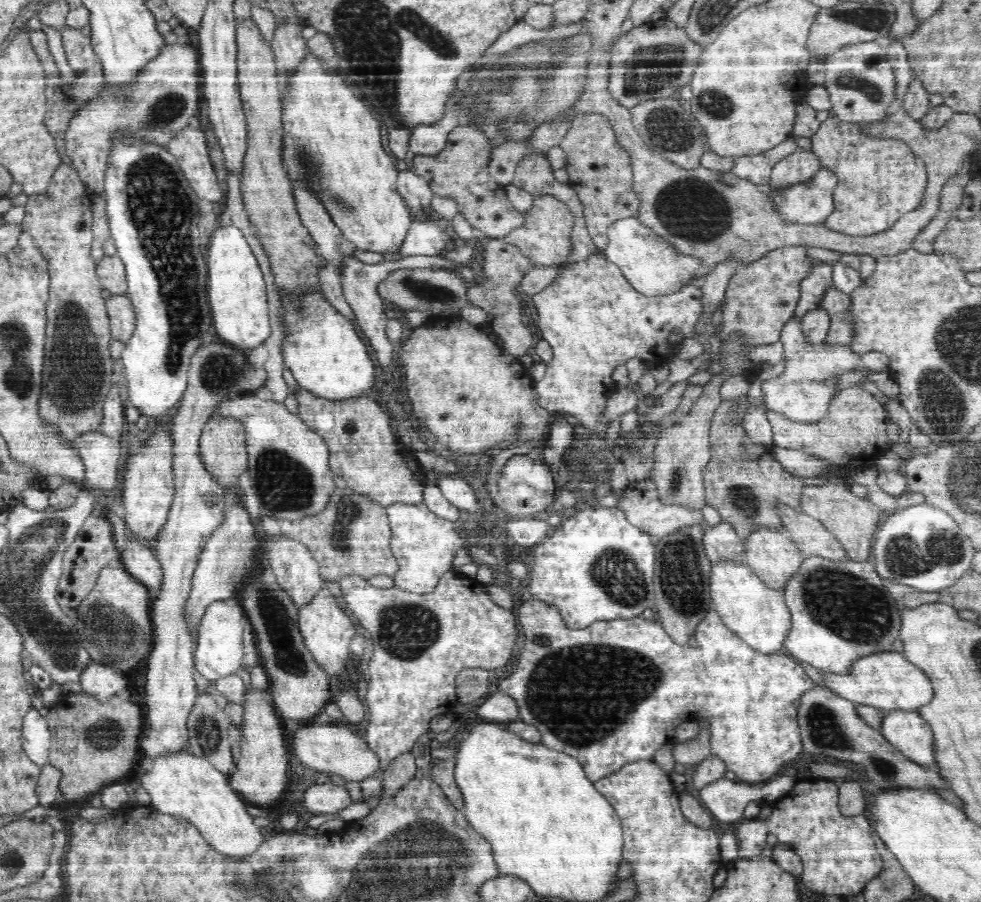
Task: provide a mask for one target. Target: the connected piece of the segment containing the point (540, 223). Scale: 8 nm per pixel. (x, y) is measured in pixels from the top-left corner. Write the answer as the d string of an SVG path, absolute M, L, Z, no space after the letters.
M534 196L532 208L524 213L525 221L522 226L512 229L503 236L503 239L517 246L532 264L538 266L563 266L572 250L570 234L575 224L574 215L569 206L552 196Z

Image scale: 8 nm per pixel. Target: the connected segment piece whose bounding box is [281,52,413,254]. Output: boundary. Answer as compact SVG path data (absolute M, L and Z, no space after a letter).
M308 52L287 83L281 85L281 117L285 127L281 158L285 170L292 181L292 190L296 182L305 184L309 192L317 196L343 237L353 242L357 249L398 254L413 222L413 215L397 189L399 171L392 162L392 156L382 148L380 122L372 115L366 102L356 98L350 84L344 84L334 70L338 68L328 68L325 62Z

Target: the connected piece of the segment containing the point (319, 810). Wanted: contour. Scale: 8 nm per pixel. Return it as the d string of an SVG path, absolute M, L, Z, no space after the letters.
M309 782L309 787L303 793L303 800L307 809L314 814L334 814L348 808L352 798L348 790L334 783L316 784Z

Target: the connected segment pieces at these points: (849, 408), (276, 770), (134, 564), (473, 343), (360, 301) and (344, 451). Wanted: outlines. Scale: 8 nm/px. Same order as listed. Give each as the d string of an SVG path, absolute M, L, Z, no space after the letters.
M859 385L848 386L830 400L827 412L818 422L802 423L788 420L780 413L768 412L767 417L773 428L773 445L802 451L810 457L814 457L821 462L828 462L832 466L832 476L848 476L850 472L858 473L858 470L870 466L874 460L886 452L886 426L890 424L890 414L886 411L886 405L882 405L876 394L871 394L870 390L864 390Z
M250 692L244 702L242 724L239 726L241 732L241 753L239 760L234 766L234 770L229 774L229 784L238 791L240 797L246 804L255 805L256 807L266 806L268 808L275 800L285 794L288 786L288 746L284 746L284 728L280 728L278 717L274 714L274 709L270 702L264 698L271 698L268 694L262 692Z
M133 540L121 553L126 570L148 588L159 588L163 570L156 554L142 540Z
M464 319L452 320L450 326L426 322L413 327L404 344L398 344L400 366L405 371L407 391L414 414L436 436L442 446L448 446L460 456L478 454L494 448L499 442L543 441L548 432L551 414L538 404L534 379L519 361L489 338L486 331Z
M345 254L341 256L341 269L339 270L339 276L342 282L342 290L346 302L352 307L355 314L356 324L360 326L360 330L364 332L368 344L372 346L372 350L376 352L376 360L380 364L380 371L383 373L394 372L397 366L394 366L392 360L394 360L394 348L395 344L386 336L386 326L389 321L386 312L384 311L384 302L382 297L378 294L378 288L382 282L388 278L388 274L393 270L398 269L414 269L414 268L429 268L439 267L449 270L456 270L460 265L452 260L446 260L446 258L434 255L434 258L430 258L430 255L416 255L416 256L404 256L404 258L397 258L396 260L383 260L378 264L364 264L357 258L353 257L353 254Z
M304 388L294 396L299 403L299 417L317 432L329 446L329 468L341 476L346 487L357 494L372 498L386 508L392 504L403 503L418 505L424 502L423 492L426 488L425 468L418 464L411 451L407 450L391 430L390 417L376 403L374 398L356 398L348 401L330 401L320 398Z

